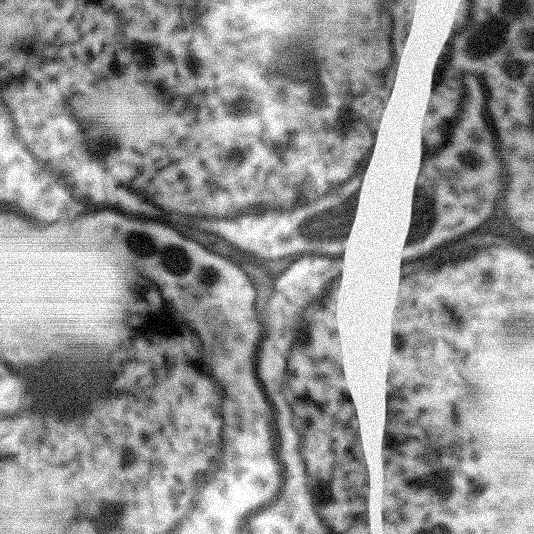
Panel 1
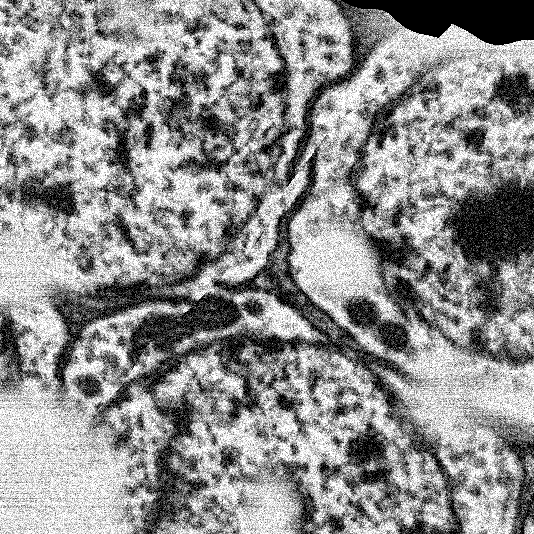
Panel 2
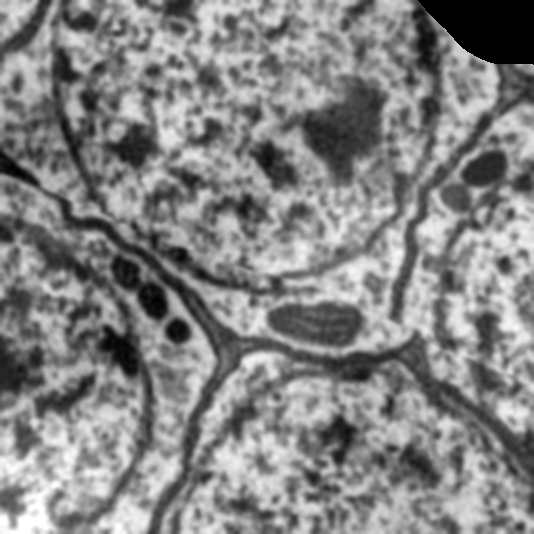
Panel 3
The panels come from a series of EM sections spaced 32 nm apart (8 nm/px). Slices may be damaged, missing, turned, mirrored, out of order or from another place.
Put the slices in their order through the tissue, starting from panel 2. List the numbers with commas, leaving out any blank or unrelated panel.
2, 1, 3

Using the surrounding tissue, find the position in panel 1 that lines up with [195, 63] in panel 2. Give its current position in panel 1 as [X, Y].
[425, 495]

